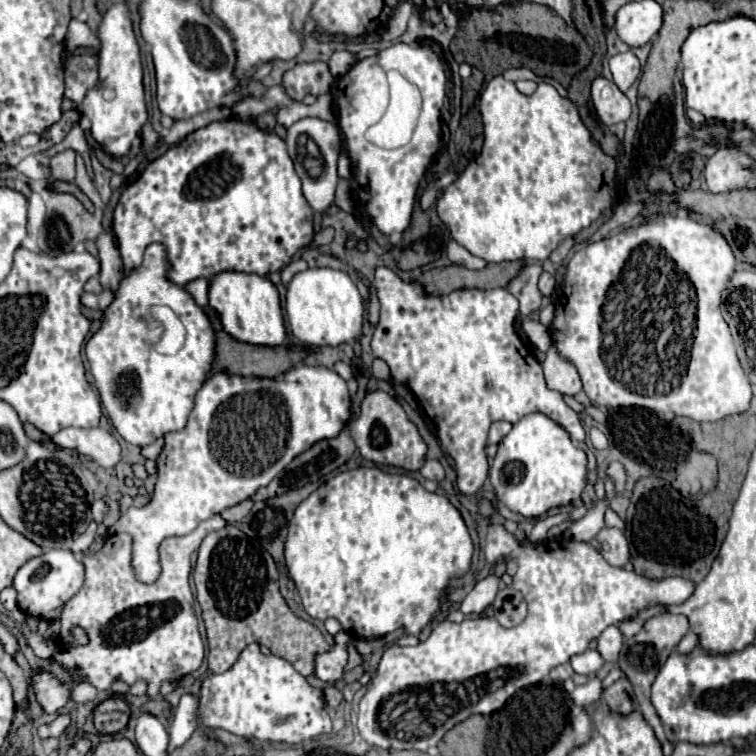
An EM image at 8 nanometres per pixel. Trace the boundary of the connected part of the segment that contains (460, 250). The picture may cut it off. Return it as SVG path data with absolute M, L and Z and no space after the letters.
M450 239L446 243L446 253L448 253L448 259L452 263L458 263L458 265L464 265L468 269L482 269L486 267L486 261L480 259L480 257L474 257L472 253L468 253L468 249L464 249L460 243L456 243L454 239Z

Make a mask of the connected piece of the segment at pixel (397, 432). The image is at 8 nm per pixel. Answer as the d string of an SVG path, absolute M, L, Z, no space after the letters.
M372 391L366 395L360 417L350 423L350 435L362 457L372 463L392 465L406 471L420 471L426 461L428 447L420 437L416 425L408 419L402 405L384 391Z

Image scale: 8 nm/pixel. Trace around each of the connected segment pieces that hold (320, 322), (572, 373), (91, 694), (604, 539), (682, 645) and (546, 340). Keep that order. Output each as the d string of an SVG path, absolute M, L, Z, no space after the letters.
M316 267L294 275L290 281L286 293L286 313L294 337L298 337L302 343L316 347L338 347L362 337L366 307L356 283L348 273Z
M554 345L548 349L546 361L542 363L542 367L544 367L544 377L550 389L562 395L576 395L582 391L578 369L568 359L564 359Z
M80 683L76 689L74 689L74 701L82 703L82 701L92 701L96 697L96 689L90 685L90 683Z
M602 529L598 533L598 541L602 545L600 553L604 555L604 559L610 563L610 565L616 565L616 567L624 567L626 563L630 563L630 551L628 551L628 541L626 537L622 535L622 531L618 529Z
M690 631L690 633L686 633L686 635L682 637L682 641L678 643L676 649L678 649L678 653L690 653L696 645L698 645L698 635Z
M524 321L524 331L528 335L528 339L540 349L540 351L546 351L550 345L552 345L552 335L550 335L550 329L544 327L542 323L538 321Z

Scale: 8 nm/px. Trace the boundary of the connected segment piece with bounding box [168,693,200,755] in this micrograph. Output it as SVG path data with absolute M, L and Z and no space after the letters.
M184 693L178 707L176 707L176 715L174 721L170 725L170 745L168 745L168 755L178 749L180 745L184 745L190 735L194 733L194 729L198 727L198 705L200 699L194 693Z

